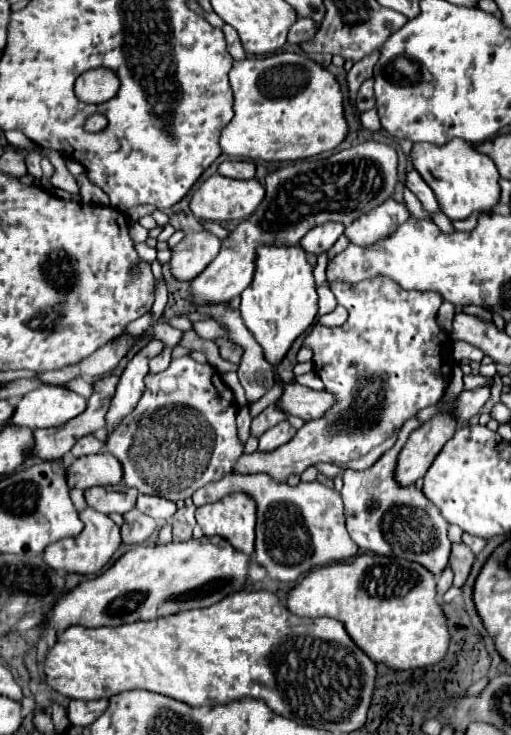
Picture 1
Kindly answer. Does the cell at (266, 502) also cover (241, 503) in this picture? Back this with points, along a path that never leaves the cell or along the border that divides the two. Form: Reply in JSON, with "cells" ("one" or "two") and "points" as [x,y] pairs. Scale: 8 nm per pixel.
{"cells":"two","points":[[198,507],[218,502],[222,497],[227,497],[227,494],[232,494],[236,491],[250,494],[256,502],[257,517],[253,556]]}

